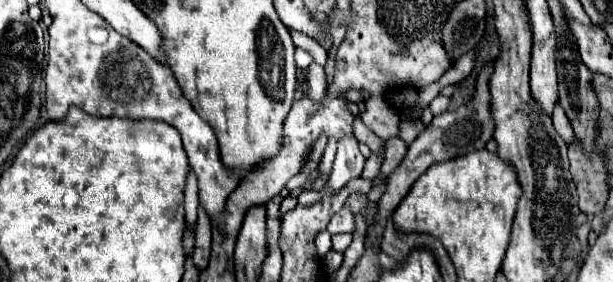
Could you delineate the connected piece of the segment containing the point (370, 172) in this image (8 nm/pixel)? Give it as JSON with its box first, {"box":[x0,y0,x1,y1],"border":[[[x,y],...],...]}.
{"box":[363,147,383,179],"border":[[[381,147],[381,153],[371,153],[371,157],[369,157],[367,163],[365,163],[363,177],[365,177],[365,179],[375,179],[377,173],[379,173],[381,163],[383,163],[383,147]]]}

